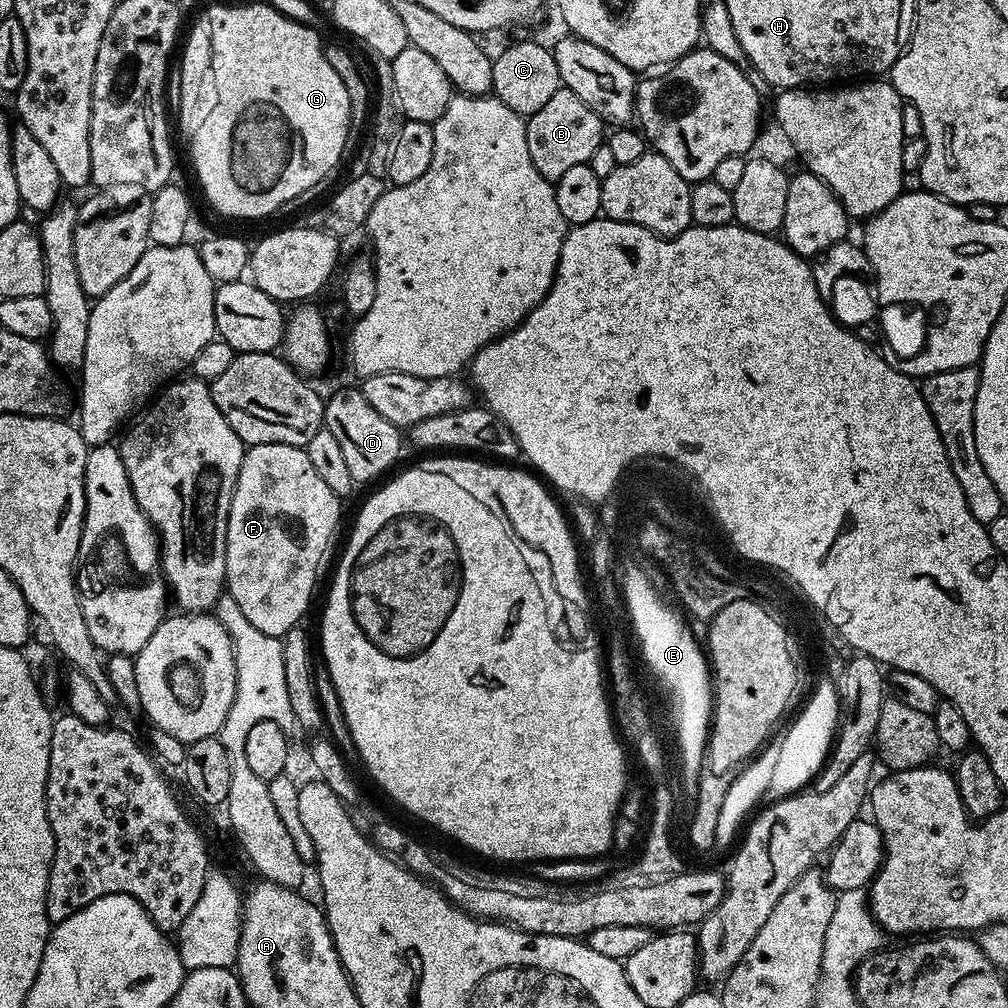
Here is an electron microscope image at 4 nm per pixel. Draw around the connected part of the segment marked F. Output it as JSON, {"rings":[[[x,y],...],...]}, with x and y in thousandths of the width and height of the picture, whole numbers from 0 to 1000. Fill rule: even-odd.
{"rings":[[[252,440],[243,447],[224,522],[222,574],[225,590],[236,597],[236,605],[240,605],[249,619],[260,625],[260,629],[280,633],[305,609],[310,599],[310,586],[313,583],[313,566],[337,520],[337,500],[338,493],[333,492],[323,478],[319,478],[302,444],[283,440]]]}

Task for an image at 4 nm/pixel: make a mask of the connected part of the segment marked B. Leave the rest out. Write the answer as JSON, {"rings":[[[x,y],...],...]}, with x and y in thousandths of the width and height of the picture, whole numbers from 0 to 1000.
{"rings":[[[559,85],[543,99],[538,109],[523,116],[520,128],[526,161],[530,161],[538,177],[549,181],[558,177],[558,173],[562,173],[562,169],[566,169],[568,165],[581,163],[589,149],[593,149],[593,145],[601,139],[600,120],[596,119],[592,111],[585,109],[585,105],[581,105],[573,93]]]}

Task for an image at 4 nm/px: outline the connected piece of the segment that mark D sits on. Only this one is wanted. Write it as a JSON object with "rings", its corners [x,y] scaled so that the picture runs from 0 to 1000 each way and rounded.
{"rings":[[[337,385],[321,399],[321,424],[331,431],[335,443],[343,453],[343,462],[350,477],[369,476],[377,472],[397,452],[398,426],[392,425],[367,399],[363,399],[360,388],[353,385]]]}

